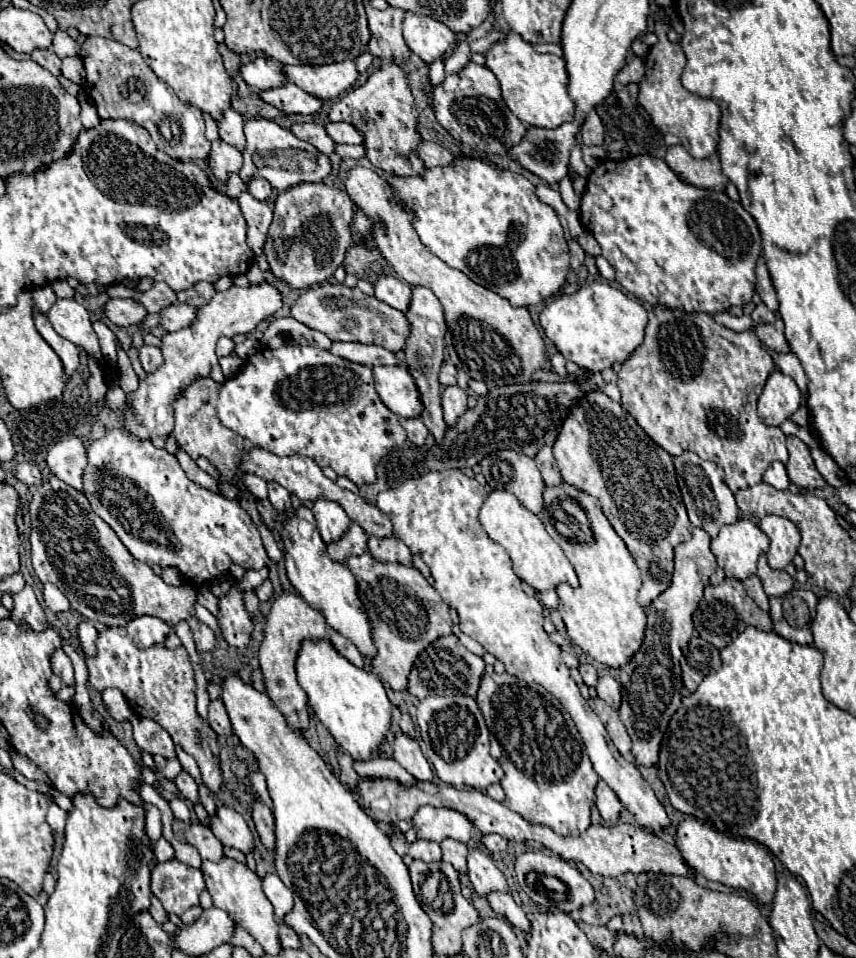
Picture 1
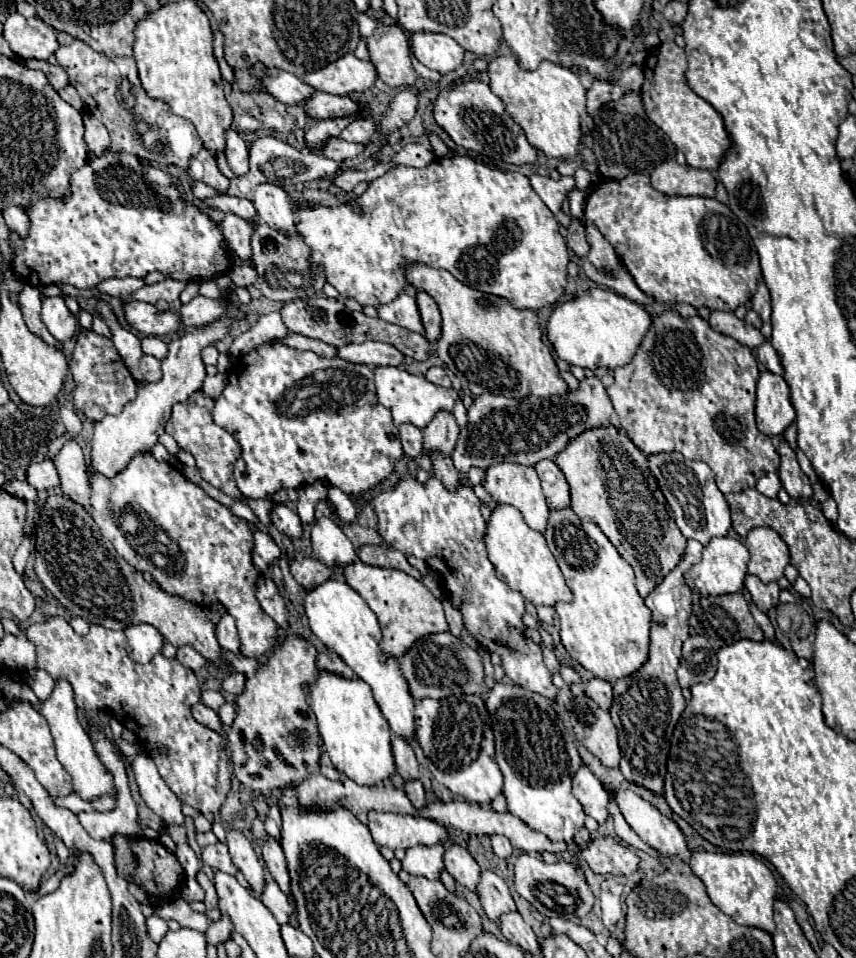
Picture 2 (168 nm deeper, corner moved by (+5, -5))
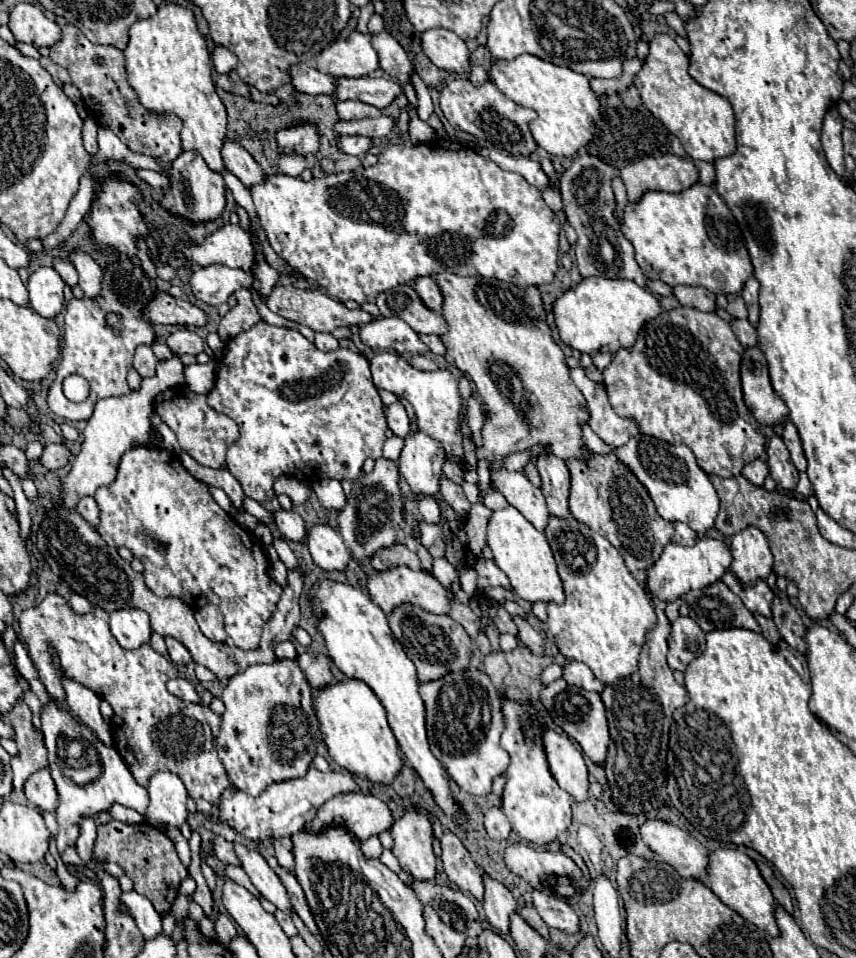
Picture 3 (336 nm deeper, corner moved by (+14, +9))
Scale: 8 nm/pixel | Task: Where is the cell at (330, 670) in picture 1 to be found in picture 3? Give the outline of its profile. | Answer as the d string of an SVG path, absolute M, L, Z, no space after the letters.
M349 678L345 682L333 682L313 692L313 700L331 758L351 774L365 776L373 784L393 784L405 762L401 758L399 744L387 724L385 708L373 690L365 682Z

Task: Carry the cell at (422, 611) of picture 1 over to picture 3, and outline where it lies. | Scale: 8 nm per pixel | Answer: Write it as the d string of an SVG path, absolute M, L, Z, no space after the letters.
M397 566L397 568L391 568L391 570L385 570L385 572L377 572L375 576L363 576L361 578L363 586L369 590L369 596L371 600L385 612L385 614L391 614L391 610L397 606L397 604L403 604L403 602L411 602L411 604L419 604L423 606L427 612L431 614L447 614L449 612L449 600L447 600L447 590L429 574L429 572L423 572L423 570L411 570L407 566Z

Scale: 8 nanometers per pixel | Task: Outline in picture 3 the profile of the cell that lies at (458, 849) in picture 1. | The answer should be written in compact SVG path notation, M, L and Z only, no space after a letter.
M445 832L441 836L441 860L443 872L447 874L449 882L453 882L463 892L471 892L481 902L483 900L481 870L471 860L467 848L453 832Z

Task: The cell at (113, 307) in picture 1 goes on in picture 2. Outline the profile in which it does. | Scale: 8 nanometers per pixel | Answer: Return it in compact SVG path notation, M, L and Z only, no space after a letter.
M148 302L124 304L124 318L132 328L144 332L146 336L164 336L180 328L180 320L174 312L158 312L156 306Z

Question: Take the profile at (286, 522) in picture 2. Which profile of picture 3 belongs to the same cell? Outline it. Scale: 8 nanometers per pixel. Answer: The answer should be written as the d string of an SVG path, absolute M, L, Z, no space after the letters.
M279 510L273 514L275 516L275 524L279 528L279 532L293 542L303 542L307 536L307 528L305 528L305 520L293 512L293 510Z

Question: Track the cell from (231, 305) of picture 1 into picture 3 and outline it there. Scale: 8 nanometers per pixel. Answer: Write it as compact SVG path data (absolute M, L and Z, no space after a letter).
M173 356L167 362L157 364L157 374L153 378L143 378L141 390L131 392L129 396L113 396L103 398L97 402L93 416L87 420L87 426L83 430L83 446L81 452L75 456L71 472L59 480L61 488L61 506L67 510L75 510L77 502L83 496L93 496L95 490L103 484L113 482L117 478L117 466L119 458L125 450L133 448L133 442L145 444L151 430L151 414L153 414L153 400L159 392L175 386L177 382L183 382L183 364L179 362L179 356Z

